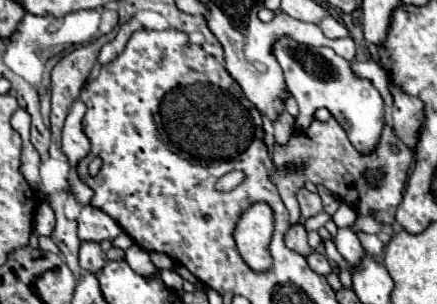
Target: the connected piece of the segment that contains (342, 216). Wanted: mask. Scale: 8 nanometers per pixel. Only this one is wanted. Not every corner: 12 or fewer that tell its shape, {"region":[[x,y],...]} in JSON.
{"region":[[341,203],[333,221],[339,229],[351,227],[357,219],[349,205]]}

